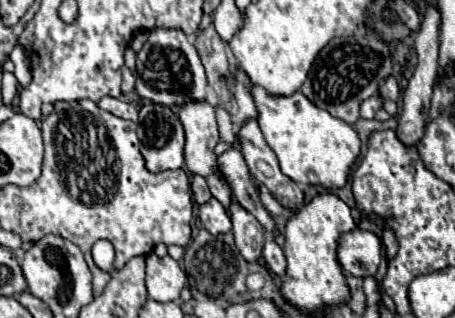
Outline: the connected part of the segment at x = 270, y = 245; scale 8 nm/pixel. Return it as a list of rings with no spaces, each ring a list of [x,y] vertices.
[[[266,240],[264,250],[262,250],[262,258],[266,262],[266,268],[272,274],[276,274],[278,278],[284,276],[284,272],[286,272],[286,258],[284,258],[282,248],[274,240]]]

